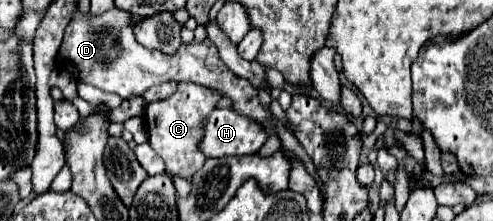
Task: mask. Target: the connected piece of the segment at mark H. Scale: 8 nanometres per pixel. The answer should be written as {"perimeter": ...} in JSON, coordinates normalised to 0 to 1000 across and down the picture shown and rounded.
{"perimeter":[[[469,489],[432,498],[412,561],[412,624],[404,633],[404,679],[420,715],[452,706],[501,706],[521,697],[538,652],[542,615],[533,579]]]}

